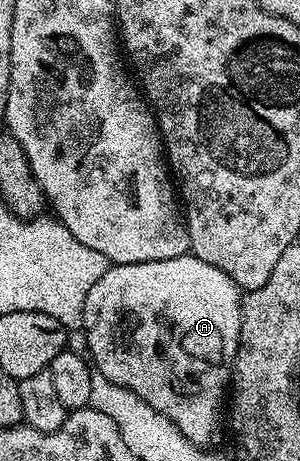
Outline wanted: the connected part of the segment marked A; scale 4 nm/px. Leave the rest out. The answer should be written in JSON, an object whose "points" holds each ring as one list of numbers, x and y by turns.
{"points":[[193,254,107,267,100,282,88,290,80,321,81,327,86,327,89,359,104,378,135,392,152,410,168,417,193,444,209,445,218,428,218,407,227,399,230,373,234,371,242,298,243,293,228,274]]}

